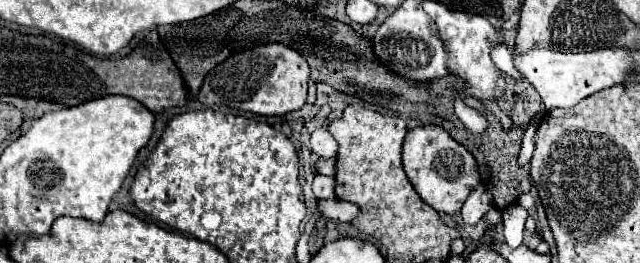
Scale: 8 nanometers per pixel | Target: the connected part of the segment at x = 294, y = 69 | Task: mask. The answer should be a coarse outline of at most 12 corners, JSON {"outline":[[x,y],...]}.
{"outline":[[279,43],[231,55],[197,101],[257,115],[305,105],[309,65]]}

